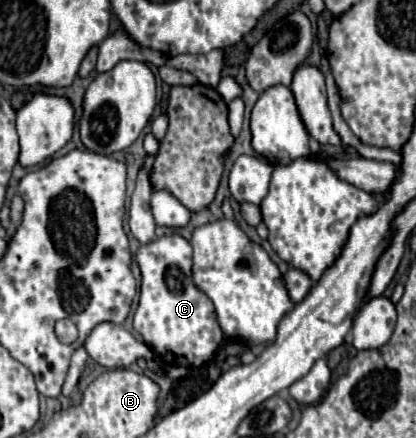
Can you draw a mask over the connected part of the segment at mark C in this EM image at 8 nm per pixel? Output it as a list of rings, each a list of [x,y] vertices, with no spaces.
[[[179,234],[161,236],[139,248],[137,264],[143,280],[133,328],[143,336],[143,342],[153,346],[167,364],[199,368],[209,362],[223,342],[223,332],[213,302],[193,282],[191,244]]]

